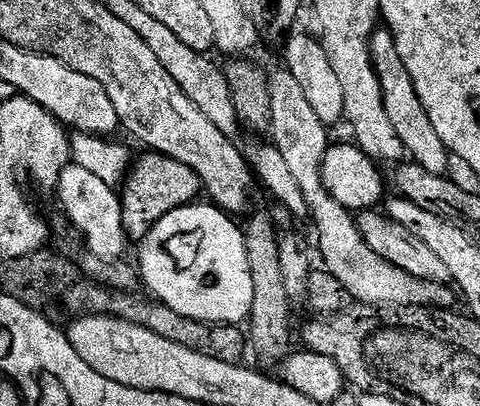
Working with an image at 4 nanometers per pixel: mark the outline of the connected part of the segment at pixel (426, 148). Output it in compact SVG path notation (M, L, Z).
M378 28L373 33L369 51L383 88L383 108L387 108L387 116L390 117L395 132L399 140L403 140L406 155L427 172L448 175L450 152L443 140L439 140L439 132L435 132L427 111L423 109L423 100L419 100L419 92L415 92L415 80L411 80L411 72L407 72L403 56L399 56L399 48L395 48L393 33L387 28Z

